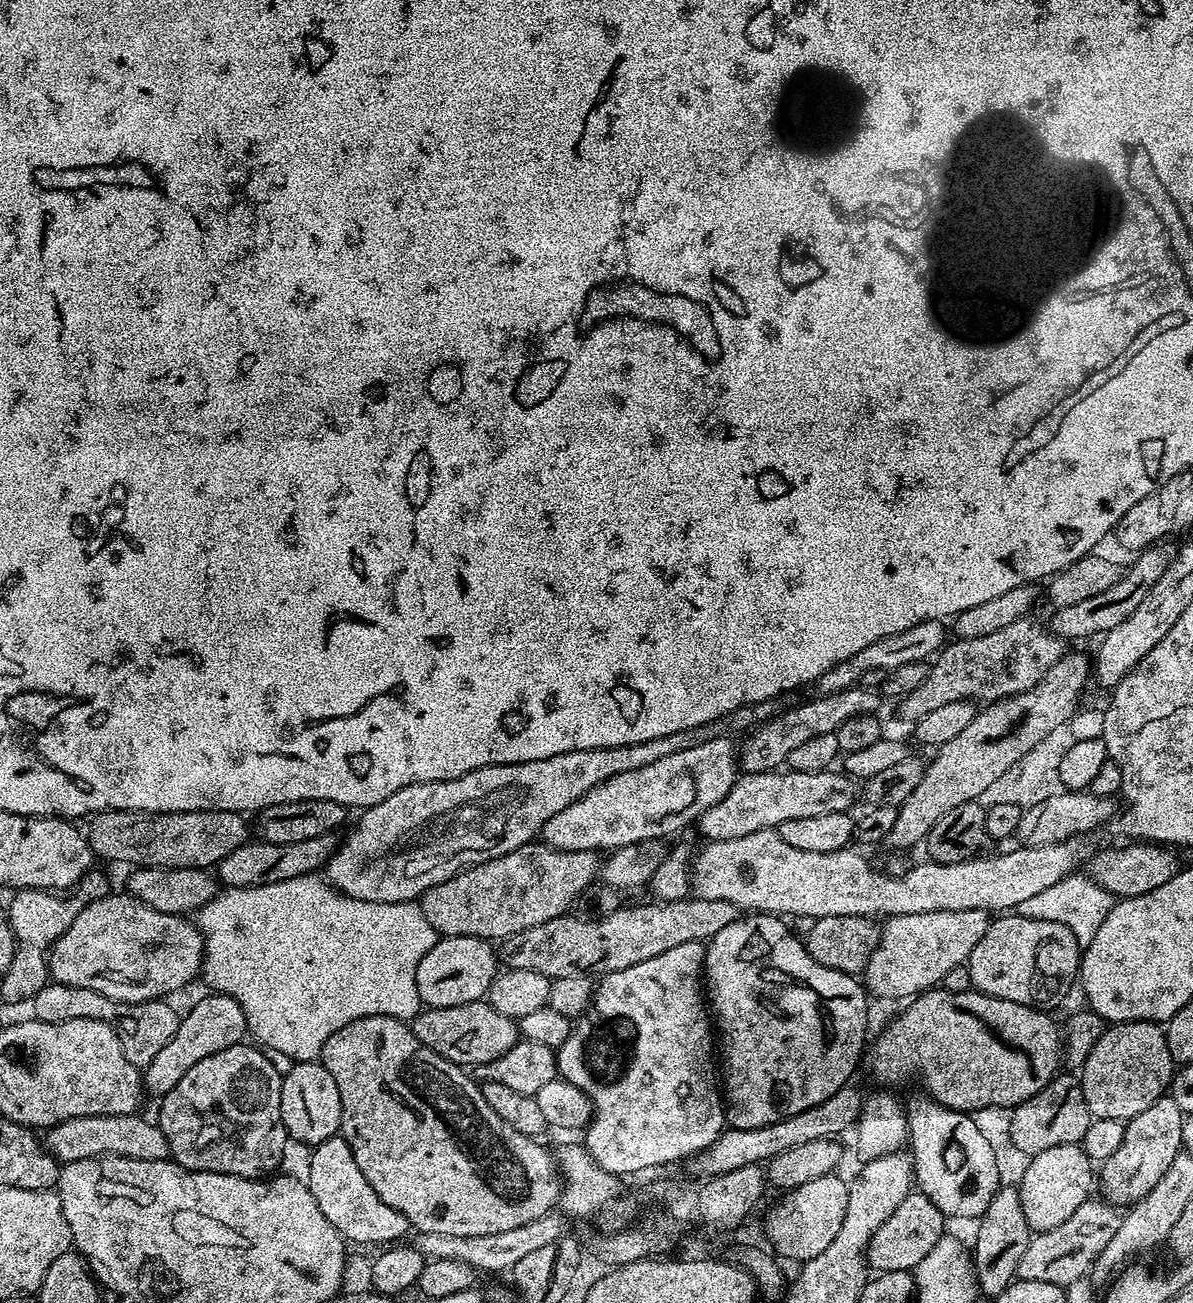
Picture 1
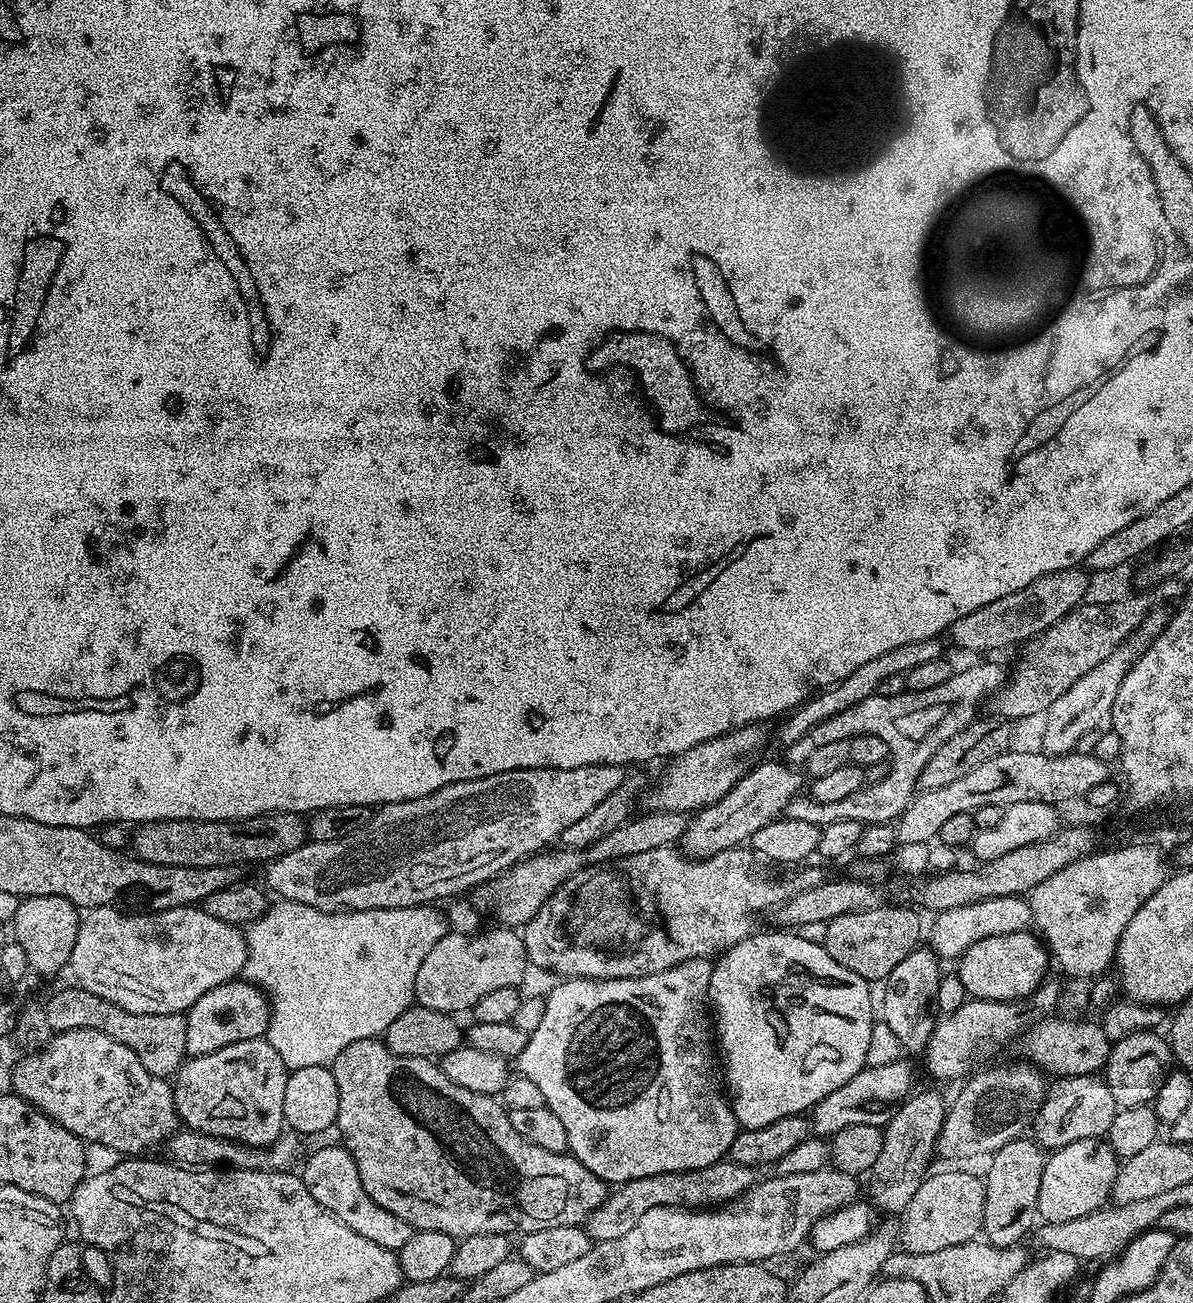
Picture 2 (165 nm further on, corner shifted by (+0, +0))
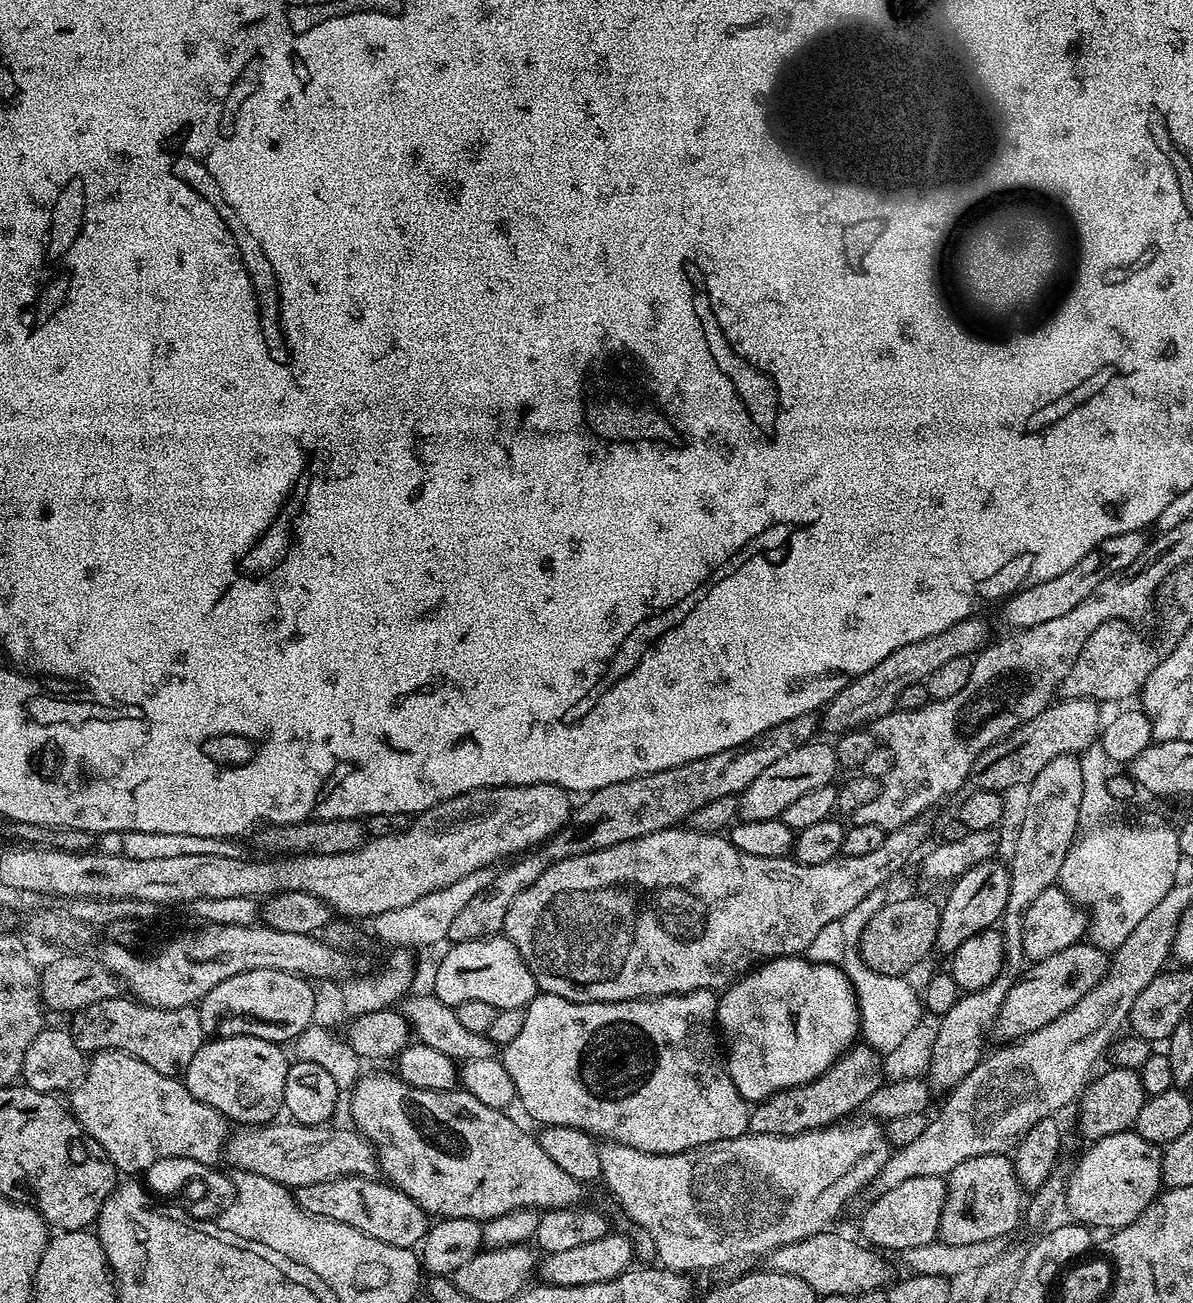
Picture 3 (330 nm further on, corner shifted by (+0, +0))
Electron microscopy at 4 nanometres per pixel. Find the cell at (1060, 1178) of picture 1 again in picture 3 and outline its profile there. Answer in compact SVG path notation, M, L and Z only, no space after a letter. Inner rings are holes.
M1135 1130L1110 1134L1101 1140L1091 1141L1080 1161L1067 1173L1063 1199L1068 1200L1071 1219L1089 1229L1115 1230L1130 1226L1146 1206L1160 1195L1161 1149L1146 1142Z

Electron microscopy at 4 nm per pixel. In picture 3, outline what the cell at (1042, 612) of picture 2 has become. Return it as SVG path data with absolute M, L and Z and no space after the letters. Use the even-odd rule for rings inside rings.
M980 618L963 620L950 626L950 630L942 630L942 634L930 634L930 638L922 638L922 642L910 642L910 646L898 646L898 650L888 652L886 658L882 658L882 662L878 662L878 666L866 670L866 674L851 680L842 690L838 690L838 694L834 694L832 700L824 705L822 709L822 715L824 715L824 720L822 716L823 731L825 728L826 731L832 732L831 734L839 734L850 732L853 728L871 725L873 720L897 711L898 694L902 694L902 690L906 690L906 686L925 683L930 678L930 674L934 674L934 670L938 670L938 666L950 662L955 656L972 656L987 648L990 643L988 624L984 620L976 619Z

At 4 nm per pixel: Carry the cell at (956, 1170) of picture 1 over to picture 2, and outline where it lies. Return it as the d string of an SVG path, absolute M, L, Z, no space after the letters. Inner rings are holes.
M917 946L894 970L890 970L887 980L883 981L884 988L884 1016L883 1023L894 1030L898 1037L901 1049L905 1053L923 1053L927 1048L932 1031L936 1029L938 1009L936 999L938 998L938 982L942 975L941 957L937 956L928 946Z

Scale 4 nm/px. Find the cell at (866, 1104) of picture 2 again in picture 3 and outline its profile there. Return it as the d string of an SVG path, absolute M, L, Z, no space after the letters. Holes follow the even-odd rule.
M1090 942L1071 944L1066 950L1058 950L1058 954L1050 954L1050 958L1035 961L1016 984L1010 986L1010 994L1006 994L1006 1002L1002 1002L996 1023L990 1029L991 1035L996 1035L1000 1042L1011 1042L1021 1040L1034 1030L1042 1030L1042 1026L1070 1010L1074 1002L1082 1002L1108 972L1109 963L1109 953Z

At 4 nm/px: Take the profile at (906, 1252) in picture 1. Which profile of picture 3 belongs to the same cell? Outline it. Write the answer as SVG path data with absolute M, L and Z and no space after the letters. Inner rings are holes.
M982 1154L978 1158L966 1158L966 1162L958 1162L958 1166L954 1166L954 1170L948 1173L946 1177L948 1189L946 1190L946 1202L942 1206L942 1218L940 1219L940 1231L938 1240L941 1244L949 1244L950 1246L970 1246L970 1242L986 1242L990 1238L1008 1238L1008 1235L1019 1226L1020 1220L1022 1224L1022 1189L1020 1183L1016 1180L1016 1171L1012 1165L1011 1159L1004 1154Z

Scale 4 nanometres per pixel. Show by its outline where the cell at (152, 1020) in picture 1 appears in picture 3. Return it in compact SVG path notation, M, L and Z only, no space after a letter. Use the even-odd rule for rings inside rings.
M118 995L113 1000L94 1002L75 1013L70 1025L72 1041L85 1054L118 1050L146 1062L146 1066L154 1066L158 1074L179 1077L190 1066L190 1058L206 1043L199 1011L192 1006L155 1008L135 998L124 999Z

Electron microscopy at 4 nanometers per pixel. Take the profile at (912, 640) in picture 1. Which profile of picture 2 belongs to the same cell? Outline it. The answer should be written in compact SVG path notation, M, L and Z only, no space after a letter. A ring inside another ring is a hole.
M763 723L747 724L718 738L702 742L675 757L669 763L672 765L661 774L656 789L649 794L647 807L657 812L695 814L701 808L718 802L718 798L728 793L748 771L748 759L755 752L763 750L764 743L768 740L768 732L764 728L767 727Z

